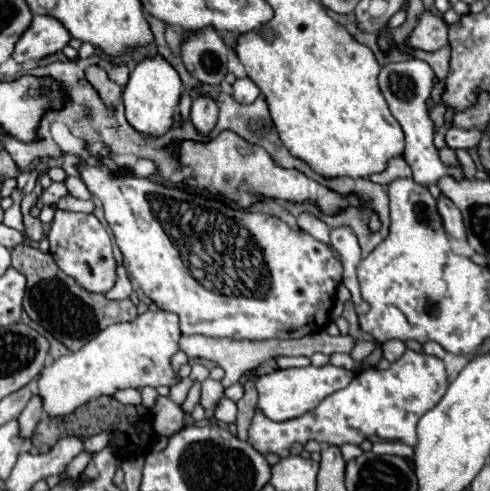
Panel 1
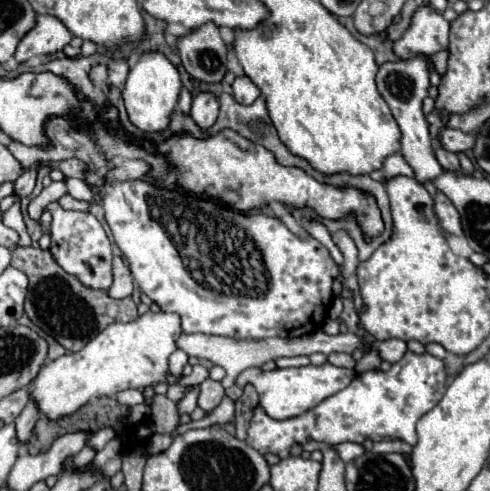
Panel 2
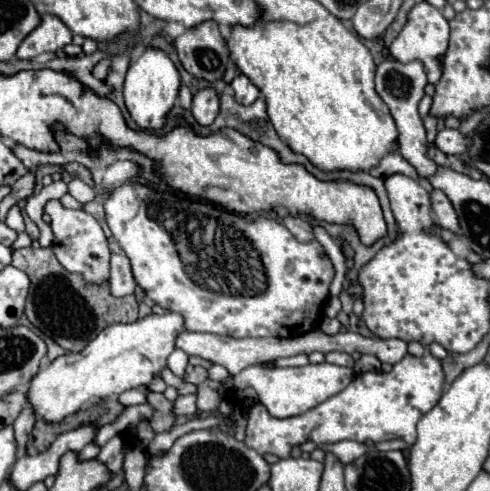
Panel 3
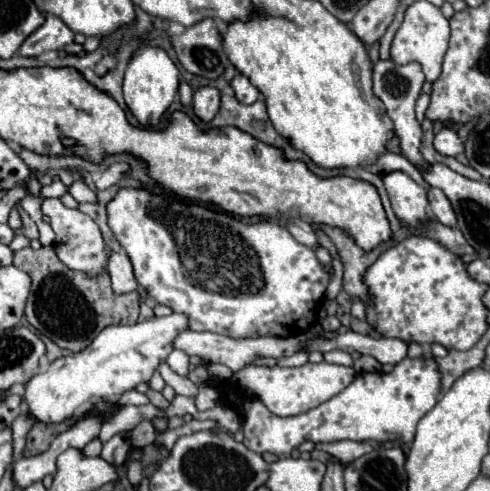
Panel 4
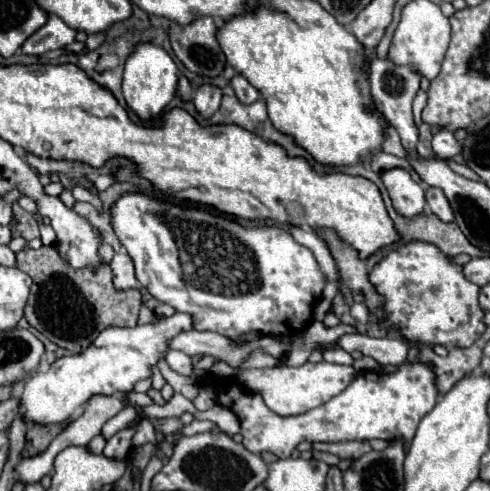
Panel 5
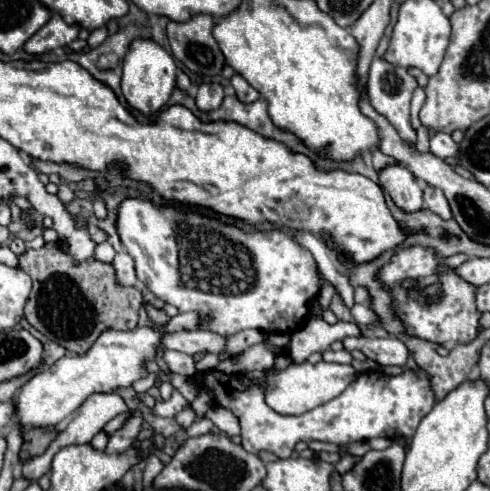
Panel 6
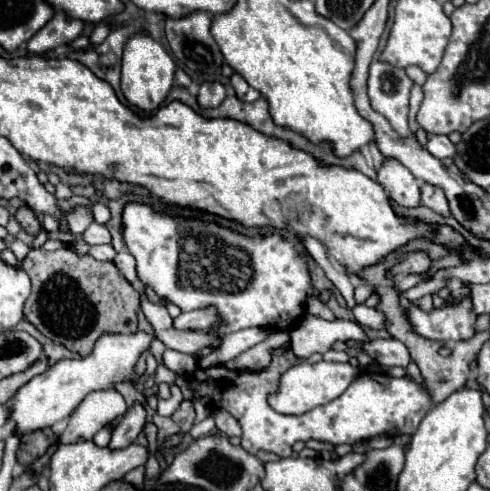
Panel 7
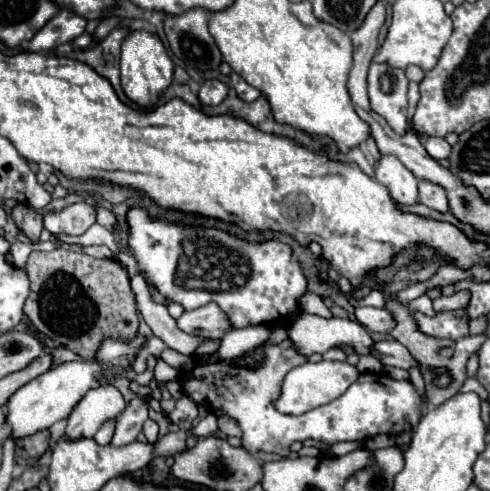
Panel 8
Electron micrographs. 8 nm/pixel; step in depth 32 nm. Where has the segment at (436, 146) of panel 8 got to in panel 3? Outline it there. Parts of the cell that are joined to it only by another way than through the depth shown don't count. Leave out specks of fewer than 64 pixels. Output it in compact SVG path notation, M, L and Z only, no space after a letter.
M442 128L436 136L436 146L444 152L444 154L466 154L468 146L470 146L470 138L464 136L460 130L452 130L452 128Z

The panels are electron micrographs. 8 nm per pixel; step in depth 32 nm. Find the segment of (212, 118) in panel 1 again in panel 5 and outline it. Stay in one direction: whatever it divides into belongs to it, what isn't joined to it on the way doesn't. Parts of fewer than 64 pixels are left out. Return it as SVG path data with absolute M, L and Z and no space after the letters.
M204 84L196 90L194 94L194 106L196 110L204 116L204 118L210 118L218 106L220 106L220 100L222 100L222 90L218 86L212 86L212 84Z

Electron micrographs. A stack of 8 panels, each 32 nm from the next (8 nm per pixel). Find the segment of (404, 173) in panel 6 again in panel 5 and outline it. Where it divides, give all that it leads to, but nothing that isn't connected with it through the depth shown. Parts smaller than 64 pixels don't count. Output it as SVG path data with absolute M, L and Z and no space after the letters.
M386 170L380 174L382 182L390 194L390 200L400 216L414 218L418 214L424 214L426 198L424 198L424 188L412 180L412 176L402 170Z

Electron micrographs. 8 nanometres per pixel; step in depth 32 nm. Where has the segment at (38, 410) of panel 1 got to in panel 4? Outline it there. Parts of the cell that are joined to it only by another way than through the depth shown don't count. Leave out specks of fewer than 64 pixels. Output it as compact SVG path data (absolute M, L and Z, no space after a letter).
M24 410L12 424L12 432L14 432L14 458L22 458L24 446L26 446L26 434L32 428L34 418L28 414L28 410Z

